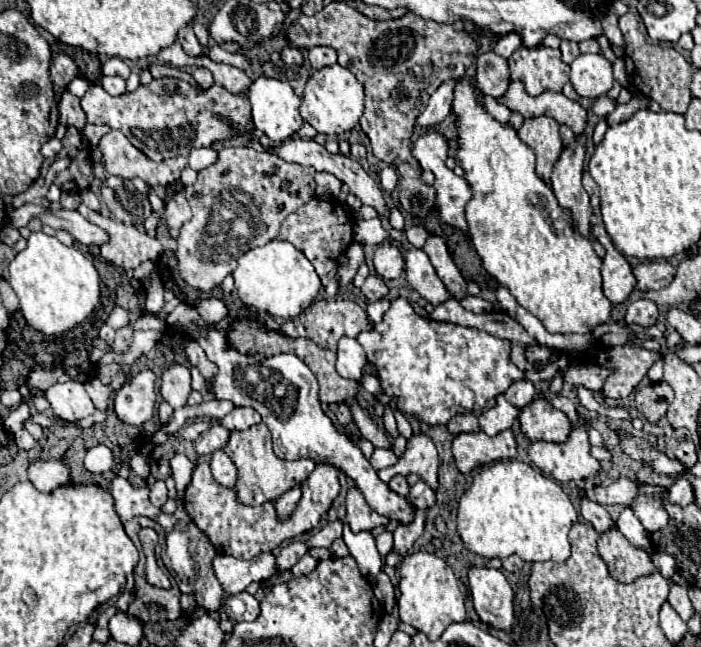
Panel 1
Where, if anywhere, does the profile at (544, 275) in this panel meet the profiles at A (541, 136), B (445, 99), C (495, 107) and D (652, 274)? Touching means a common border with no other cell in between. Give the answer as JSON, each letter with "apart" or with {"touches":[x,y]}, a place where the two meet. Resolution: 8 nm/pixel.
{"A":{"touches":[534,154]},"B":{"touches":[453,96]},"C":{"touches":[490,112]},"D":"apart"}

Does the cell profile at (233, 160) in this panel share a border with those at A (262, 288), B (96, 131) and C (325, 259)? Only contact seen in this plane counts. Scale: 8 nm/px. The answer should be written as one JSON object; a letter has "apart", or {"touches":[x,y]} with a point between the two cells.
{"A":{"touches":[248,250]},"B":"apart","C":{"touches":[292,212]}}

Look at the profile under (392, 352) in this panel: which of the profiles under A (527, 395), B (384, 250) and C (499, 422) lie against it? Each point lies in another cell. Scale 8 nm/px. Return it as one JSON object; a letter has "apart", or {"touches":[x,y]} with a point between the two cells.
{"A":{"touches":[512,384]},"B":"apart","C":{"touches":[492,405]}}

